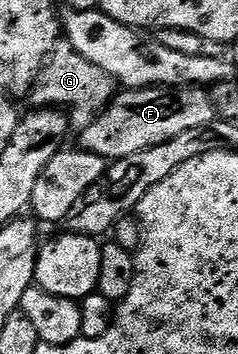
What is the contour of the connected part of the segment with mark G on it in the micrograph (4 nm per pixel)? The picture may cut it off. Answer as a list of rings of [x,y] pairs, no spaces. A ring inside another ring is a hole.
[[[61,38],[56,41],[54,50],[44,61],[44,68],[32,86],[30,104],[32,108],[67,110],[66,116],[71,127],[83,130],[107,108],[117,91],[117,81],[110,74],[106,74],[106,70],[98,70],[94,62],[86,62],[86,58],[82,58],[82,54],[78,54],[78,50],[74,50],[68,40]]]

